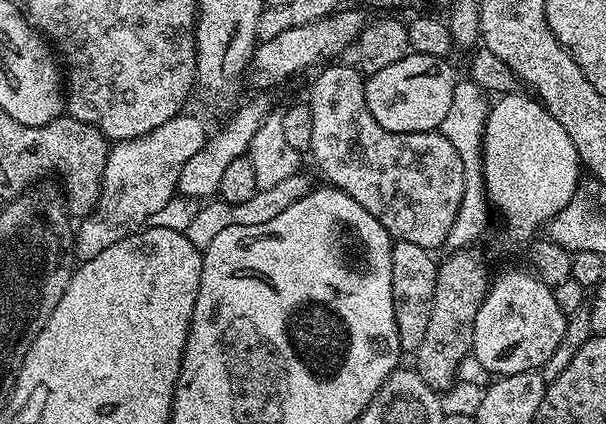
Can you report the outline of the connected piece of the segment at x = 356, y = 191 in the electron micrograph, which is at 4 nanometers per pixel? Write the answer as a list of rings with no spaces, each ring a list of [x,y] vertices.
[[[339,63],[328,64],[314,74],[315,82],[311,85],[309,98],[313,111],[313,143],[309,157],[315,160],[316,167],[331,180],[328,182],[334,188],[361,203],[361,207],[365,207],[365,211],[369,211],[369,215],[373,215],[373,219],[377,219],[377,223],[381,223],[381,227],[385,227],[392,238],[417,243],[432,251],[438,250],[438,245],[442,246],[446,242],[457,219],[467,182],[468,170],[461,167],[461,155],[457,155],[457,147],[453,147],[453,143],[449,143],[449,139],[445,139],[445,135],[438,131],[385,131],[385,127],[373,119],[365,103],[364,74],[354,64],[335,64]]]

